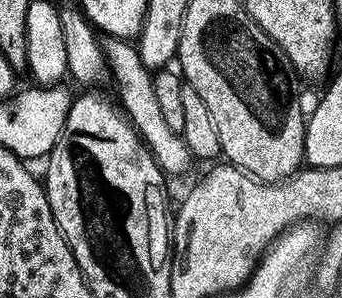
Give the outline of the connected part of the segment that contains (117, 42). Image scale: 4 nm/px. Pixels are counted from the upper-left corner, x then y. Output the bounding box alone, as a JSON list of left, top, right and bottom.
[101,35,193,177]

